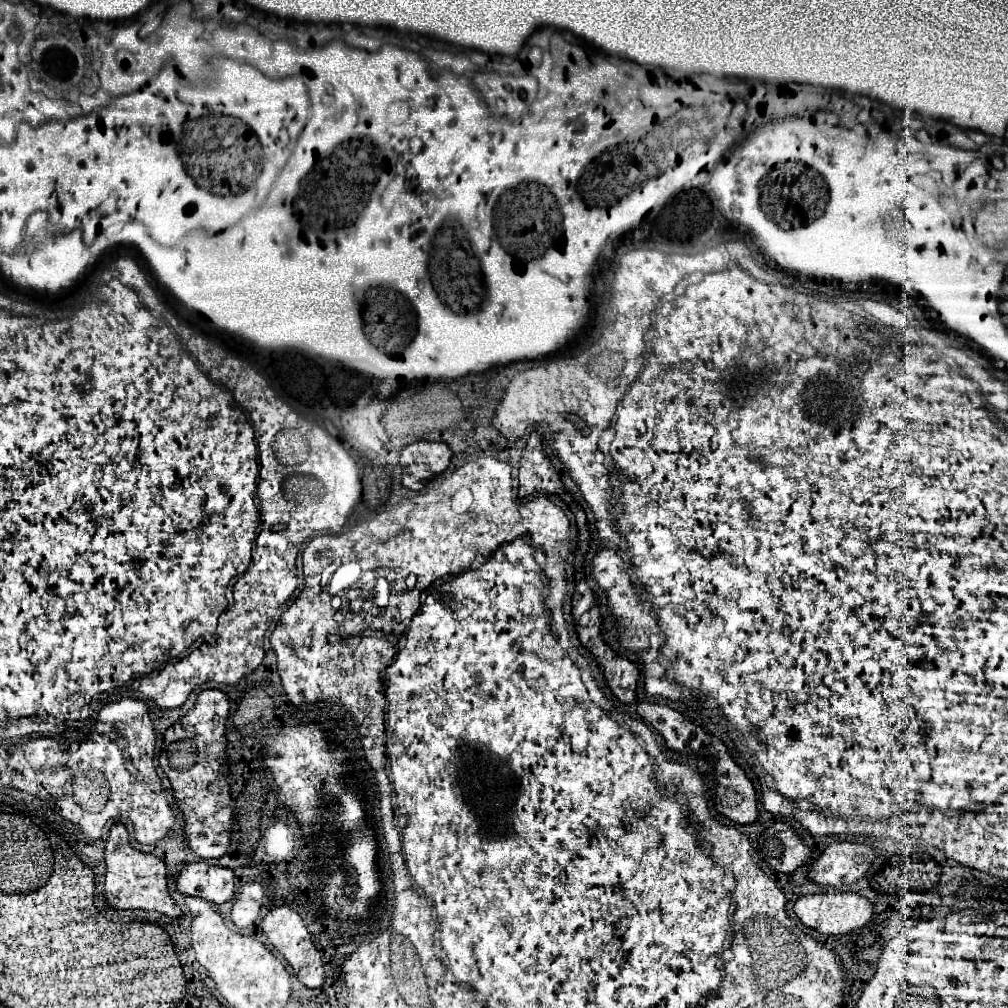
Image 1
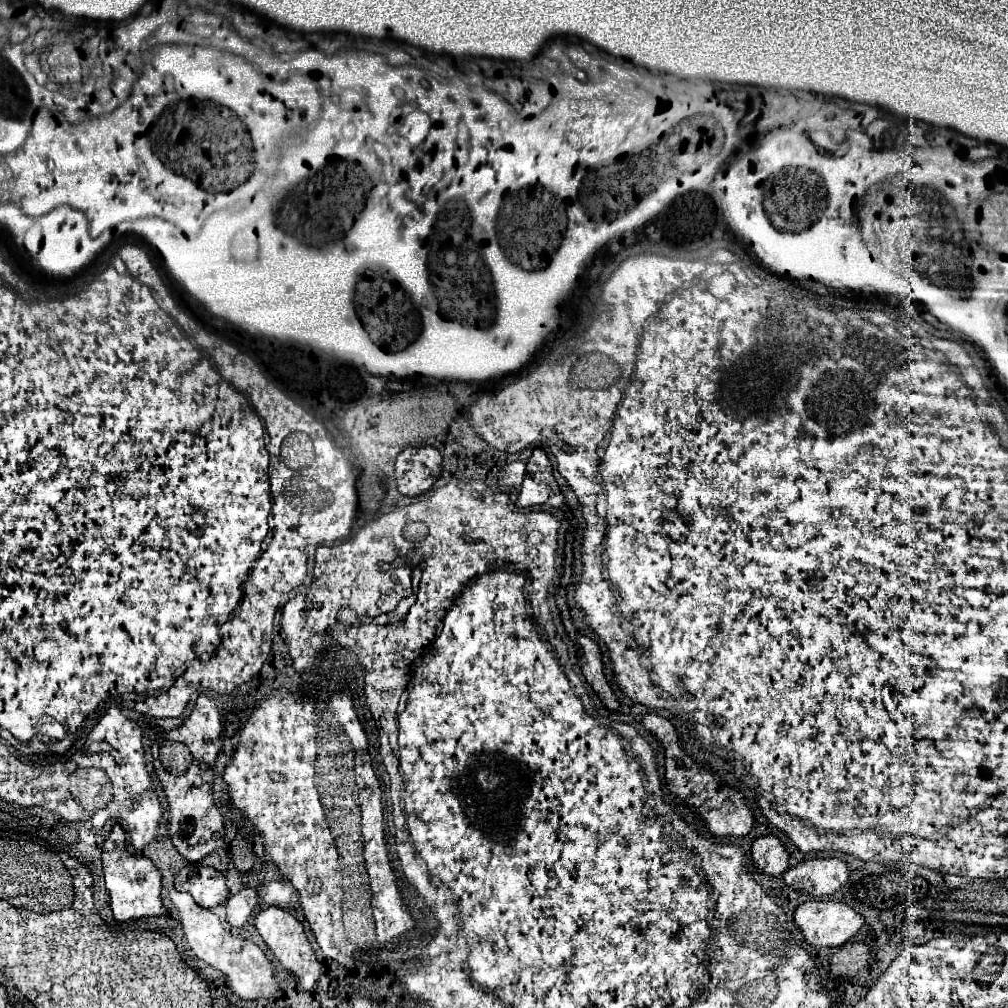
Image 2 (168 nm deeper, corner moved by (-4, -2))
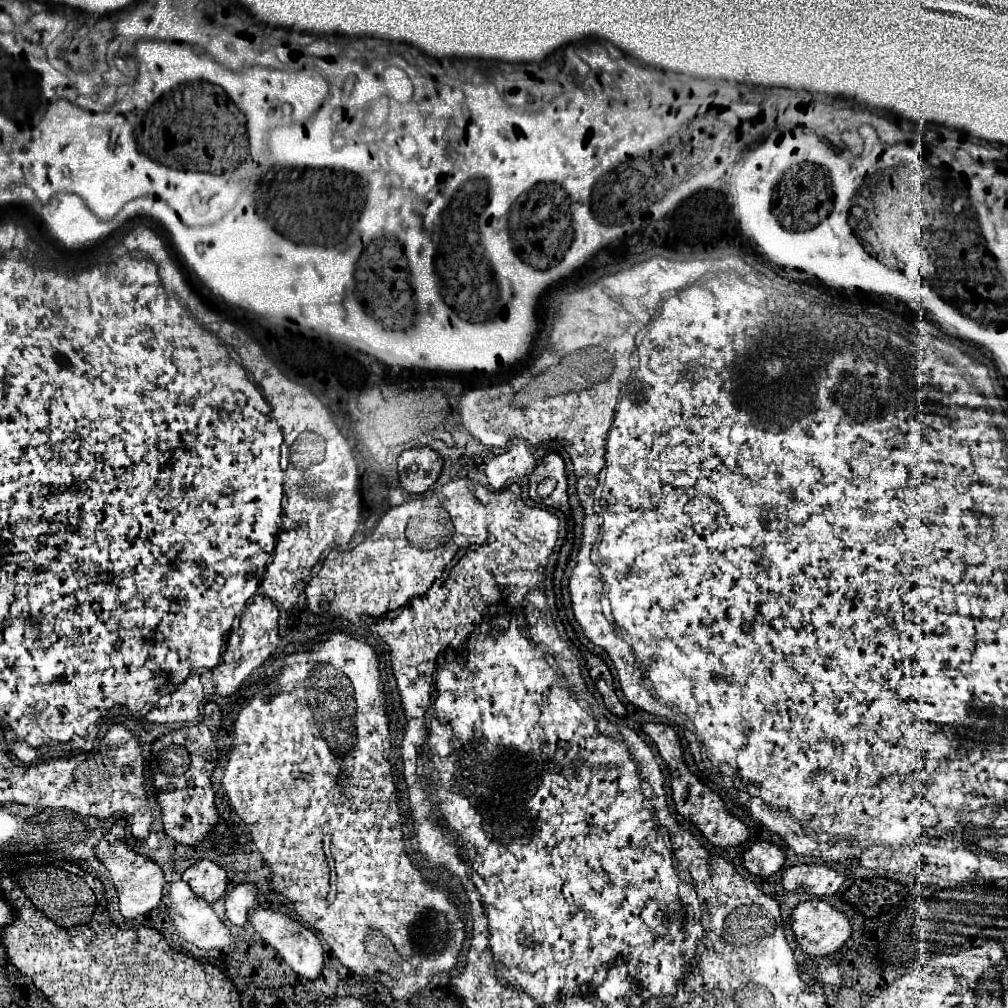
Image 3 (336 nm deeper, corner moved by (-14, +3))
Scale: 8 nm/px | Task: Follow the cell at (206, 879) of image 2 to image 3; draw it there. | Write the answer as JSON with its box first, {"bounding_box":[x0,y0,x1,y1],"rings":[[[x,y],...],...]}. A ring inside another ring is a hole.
{"bounding_box":[181,860,227,902],"rings":[[[199,860],[189,866],[181,876],[195,894],[203,896],[207,902],[215,902],[227,890],[227,874],[221,866],[211,860]]]}

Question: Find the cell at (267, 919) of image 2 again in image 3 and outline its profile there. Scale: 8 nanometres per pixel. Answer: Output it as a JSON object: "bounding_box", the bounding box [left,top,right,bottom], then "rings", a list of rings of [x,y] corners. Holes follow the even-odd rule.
{"bounding_box":[249,908,325,980],"rings":[[[257,908],[257,910],[253,910],[251,916],[249,916],[249,922],[251,922],[253,928],[259,932],[259,936],[261,936],[267,944],[271,944],[271,946],[281,954],[281,958],[283,958],[299,976],[309,978],[309,980],[319,978],[319,974],[321,974],[321,970],[323,970],[325,958],[323,958],[321,942],[319,942],[319,938],[317,938],[315,932],[311,932],[309,928],[305,928],[303,924],[295,922],[293,918],[285,916],[283,912],[275,910],[275,908],[267,908],[267,910]]]}

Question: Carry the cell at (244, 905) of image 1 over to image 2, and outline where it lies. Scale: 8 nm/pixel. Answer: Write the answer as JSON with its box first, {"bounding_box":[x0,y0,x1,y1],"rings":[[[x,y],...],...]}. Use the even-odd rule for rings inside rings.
{"bounding_box":[225,889,257,927],"rings":[[[241,889],[239,893],[231,895],[225,903],[227,909],[227,923],[231,927],[243,927],[249,915],[257,905],[257,891],[255,889]]]}

